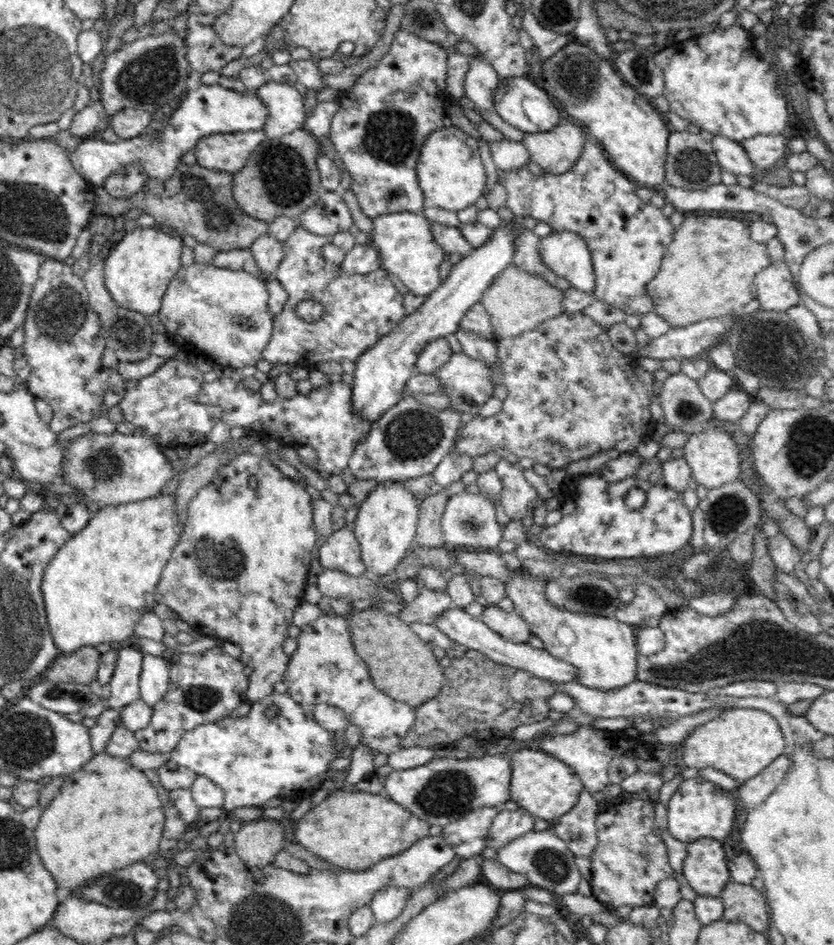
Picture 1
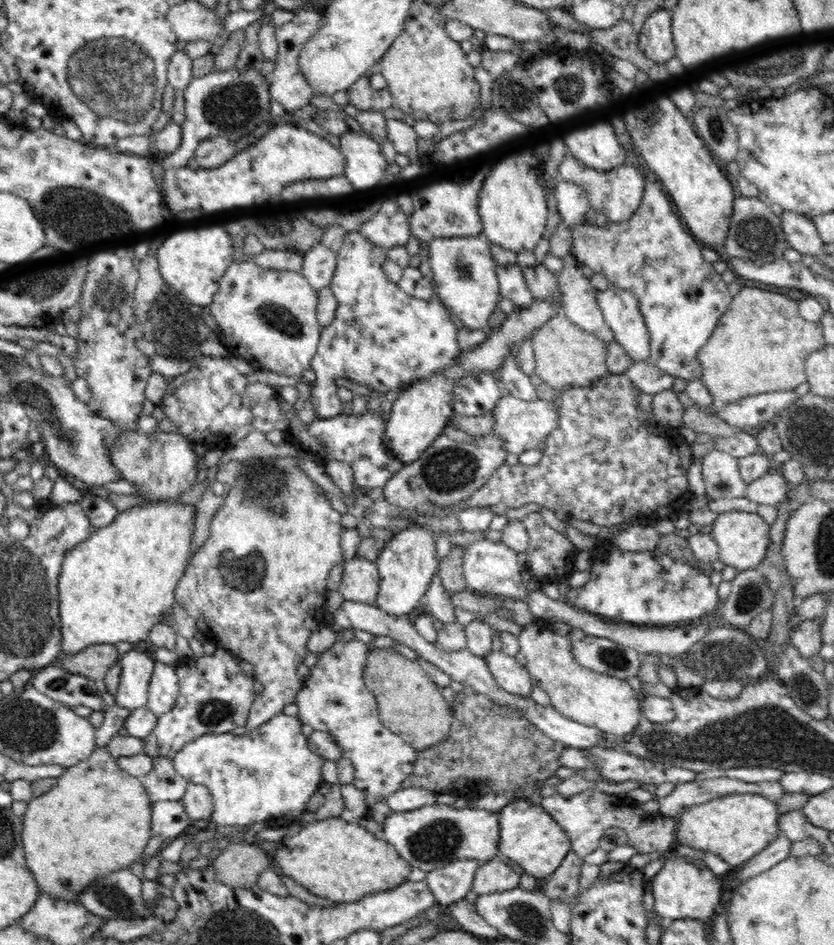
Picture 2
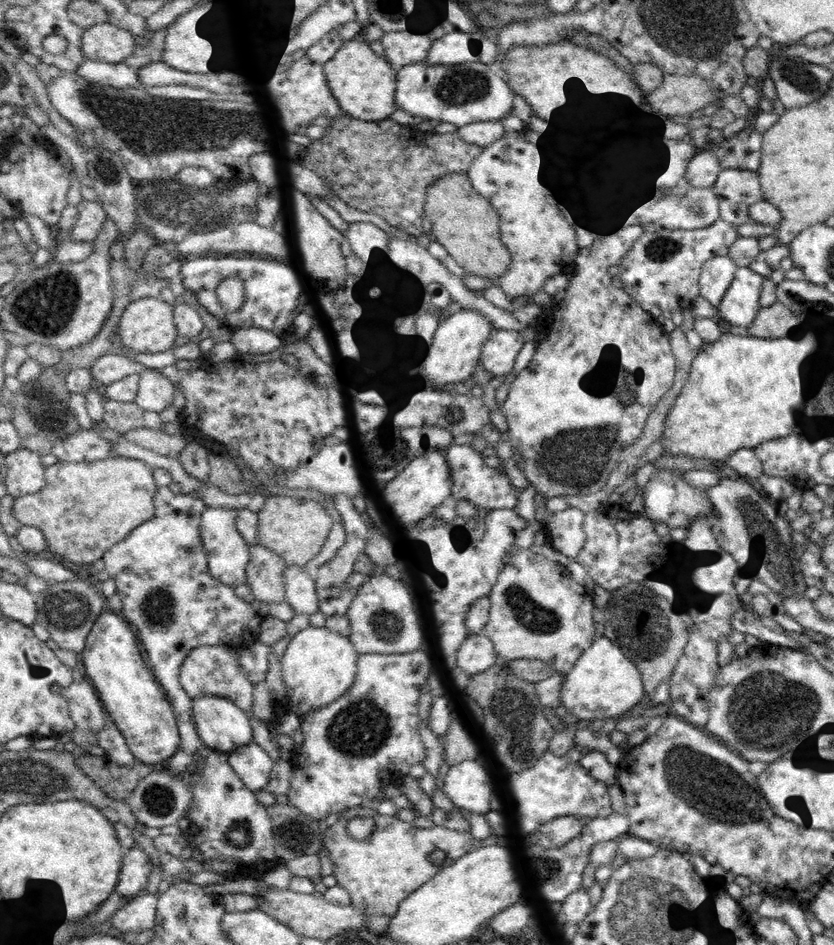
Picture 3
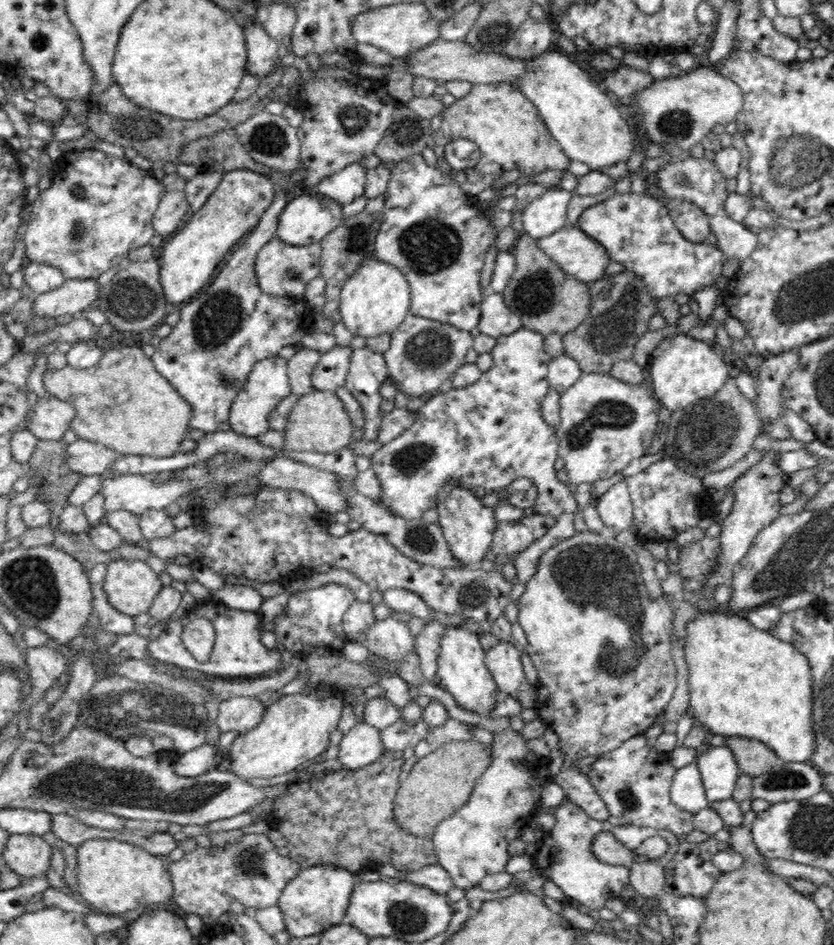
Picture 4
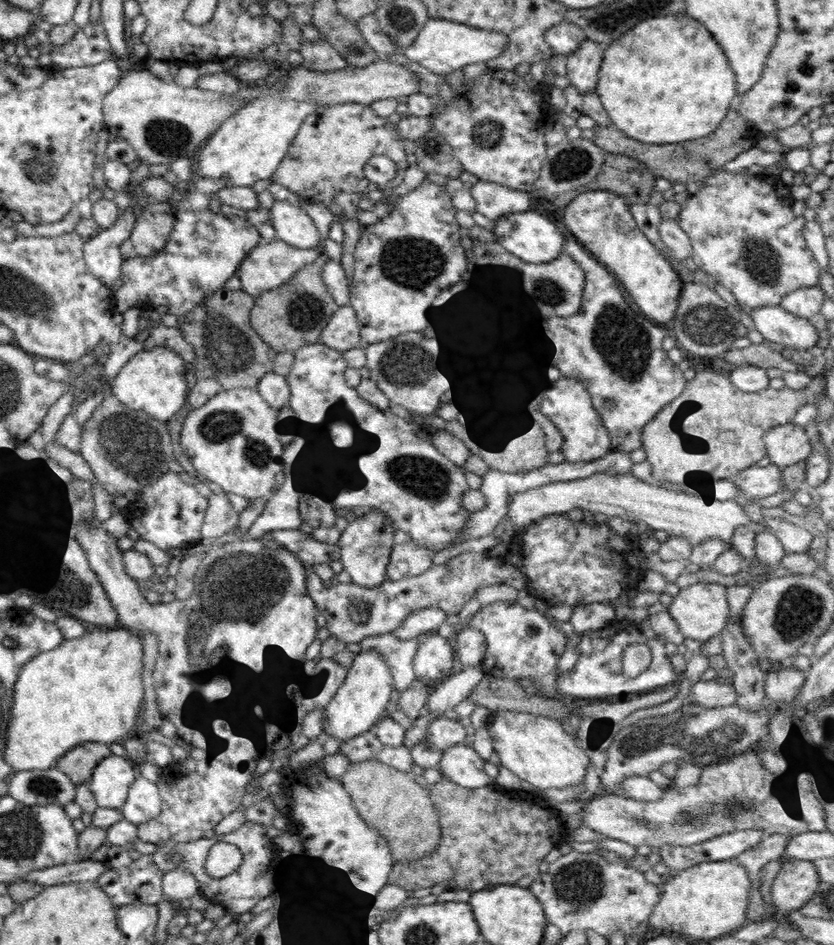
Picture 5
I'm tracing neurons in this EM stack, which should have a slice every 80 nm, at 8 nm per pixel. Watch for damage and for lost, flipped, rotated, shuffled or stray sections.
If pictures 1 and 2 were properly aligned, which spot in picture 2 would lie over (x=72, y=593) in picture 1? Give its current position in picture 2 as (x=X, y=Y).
(x=90, y=588)

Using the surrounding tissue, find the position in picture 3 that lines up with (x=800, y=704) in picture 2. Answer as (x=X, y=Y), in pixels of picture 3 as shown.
(x=113, y=155)

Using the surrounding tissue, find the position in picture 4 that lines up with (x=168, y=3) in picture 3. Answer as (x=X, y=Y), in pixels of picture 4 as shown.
(x=67, y=902)

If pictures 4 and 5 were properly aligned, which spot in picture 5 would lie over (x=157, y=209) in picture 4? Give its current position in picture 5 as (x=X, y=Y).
(x=684, y=232)

